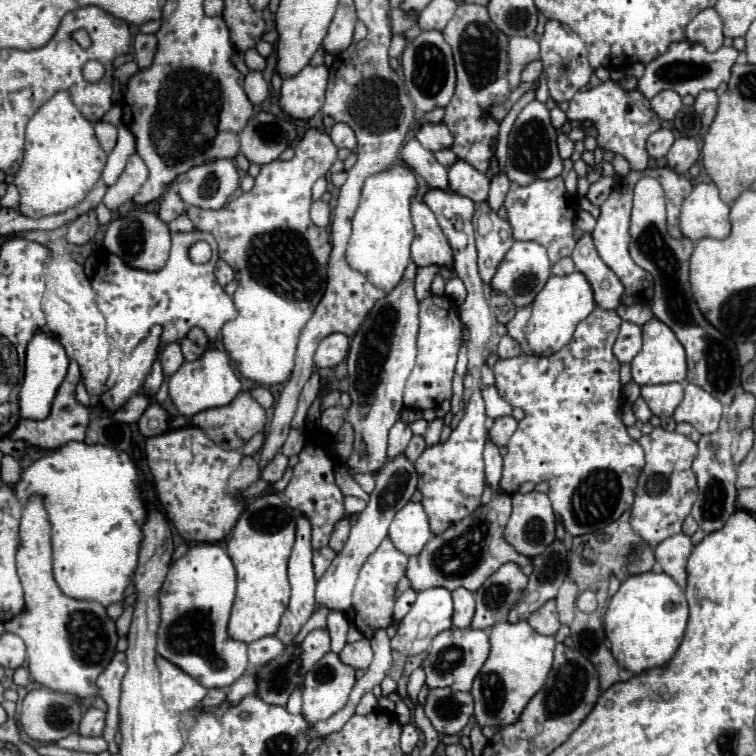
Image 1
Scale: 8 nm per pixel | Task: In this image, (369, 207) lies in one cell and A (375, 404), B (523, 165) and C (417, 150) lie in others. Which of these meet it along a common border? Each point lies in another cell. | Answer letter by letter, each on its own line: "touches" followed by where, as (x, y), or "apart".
A: touches (401, 279)
B: apart
C: touches (411, 168)

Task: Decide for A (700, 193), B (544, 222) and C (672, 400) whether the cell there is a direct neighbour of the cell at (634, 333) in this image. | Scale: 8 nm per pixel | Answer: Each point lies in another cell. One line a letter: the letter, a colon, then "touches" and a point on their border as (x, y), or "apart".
A: apart
B: apart
C: apart

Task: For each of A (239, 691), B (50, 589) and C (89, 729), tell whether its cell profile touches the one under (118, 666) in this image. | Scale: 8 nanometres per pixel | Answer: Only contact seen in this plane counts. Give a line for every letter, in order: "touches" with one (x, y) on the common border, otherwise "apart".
A: apart
B: touches (100, 673)
C: touches (105, 723)

